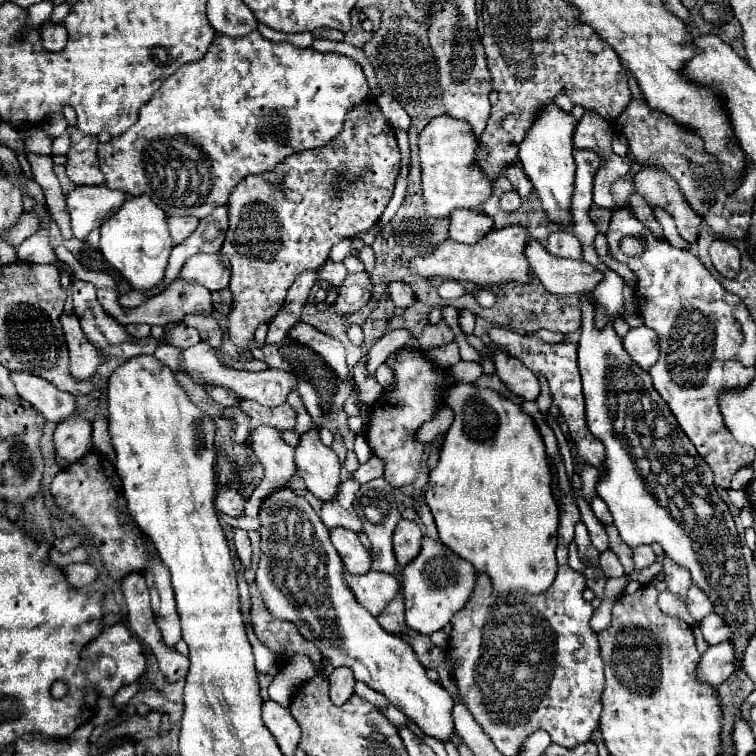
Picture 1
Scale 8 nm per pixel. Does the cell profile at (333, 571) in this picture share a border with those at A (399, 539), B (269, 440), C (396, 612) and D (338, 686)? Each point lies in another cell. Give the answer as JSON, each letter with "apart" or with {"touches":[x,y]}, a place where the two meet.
{"A":"apart","B":{"touches":[271,496]},"C":{"touches":[388,631]},"D":{"touches":[350,669]}}

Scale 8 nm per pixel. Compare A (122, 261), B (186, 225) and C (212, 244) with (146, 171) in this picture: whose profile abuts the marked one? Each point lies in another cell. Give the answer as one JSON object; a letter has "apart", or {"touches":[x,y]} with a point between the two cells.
{"A":{"touches":[152,201]},"B":{"touches":[184,216]},"C":{"touches":[212,211]}}

